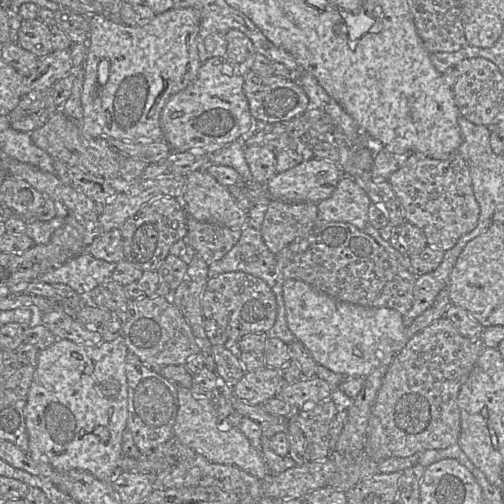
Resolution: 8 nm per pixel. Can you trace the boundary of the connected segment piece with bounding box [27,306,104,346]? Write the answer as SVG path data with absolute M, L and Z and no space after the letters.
M29 306L27 308L33 311L32 319L28 327L34 327L40 324L44 325L58 339L68 339L76 344L96 346L104 341L100 332L78 322L62 309L54 309L42 313L35 306Z

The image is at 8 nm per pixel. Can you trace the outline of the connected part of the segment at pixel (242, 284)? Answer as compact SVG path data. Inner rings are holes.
M238 271L210 278L201 305L204 318L215 321L235 341L256 332L268 333L277 315L276 298L270 287L262 279Z

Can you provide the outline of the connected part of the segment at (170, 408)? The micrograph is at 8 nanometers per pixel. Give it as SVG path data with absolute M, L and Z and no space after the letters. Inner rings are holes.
M131 351L126 356L126 377L128 385L128 419L127 429L132 433L133 439L142 454L150 454L159 445L167 442L174 436L174 425L179 409L178 391L176 385L162 377L157 371L146 366Z

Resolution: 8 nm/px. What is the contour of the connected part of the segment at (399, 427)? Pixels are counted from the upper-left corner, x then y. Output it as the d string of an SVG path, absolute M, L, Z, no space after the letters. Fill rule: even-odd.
M446 317L436 320L408 339L388 366L374 401L365 439L368 456L381 463L387 458L420 455L427 450L446 449L456 444L461 431L457 397L485 347L481 338L462 336Z

